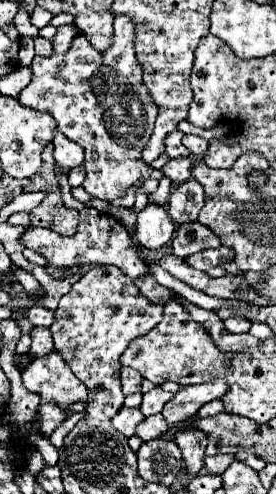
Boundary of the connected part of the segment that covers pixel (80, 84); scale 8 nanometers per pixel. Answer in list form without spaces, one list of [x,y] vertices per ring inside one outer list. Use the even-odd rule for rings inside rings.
[[[116,16],[114,18],[114,44],[106,52],[96,52],[88,40],[80,34],[76,36],[72,48],[66,54],[52,54],[50,58],[34,56],[32,62],[32,82],[20,92],[18,102],[26,108],[32,108],[36,112],[48,112],[54,116],[58,130],[70,138],[72,142],[80,144],[84,148],[84,166],[86,166],[86,180],[82,188],[98,198],[112,202],[114,198],[122,196],[130,184],[136,184],[138,180],[144,180],[148,176],[160,180],[164,174],[160,170],[154,170],[142,160],[142,150],[146,148],[146,142],[154,130],[154,122],[158,116],[158,106],[154,104],[152,96],[148,94],[144,80],[142,80],[142,66],[136,60],[134,52],[134,22],[130,16]]]

